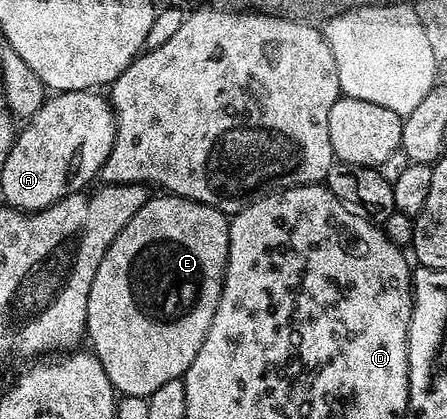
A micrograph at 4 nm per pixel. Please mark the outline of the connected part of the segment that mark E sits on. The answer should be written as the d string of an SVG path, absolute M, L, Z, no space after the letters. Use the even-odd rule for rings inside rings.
M155 196L139 208L137 215L125 223L121 235L113 239L89 287L85 337L88 342L91 340L90 352L105 367L109 383L123 397L149 398L157 387L178 381L186 373L197 351L201 351L205 335L209 335L213 315L217 315L229 255L228 214L187 197Z

